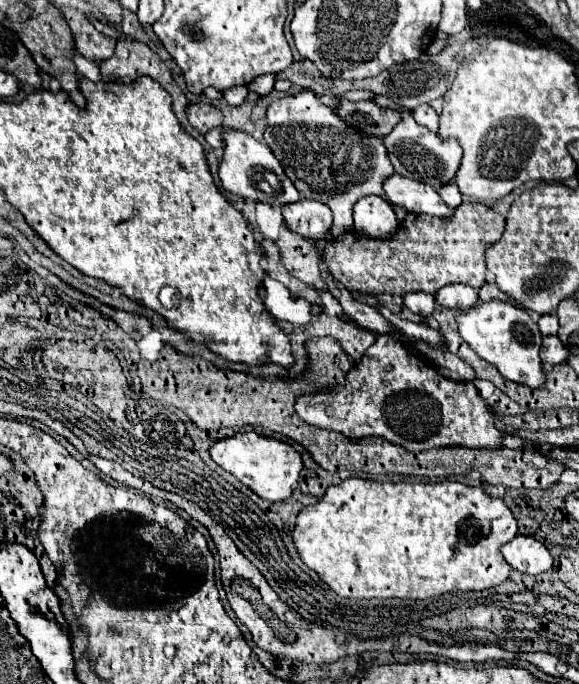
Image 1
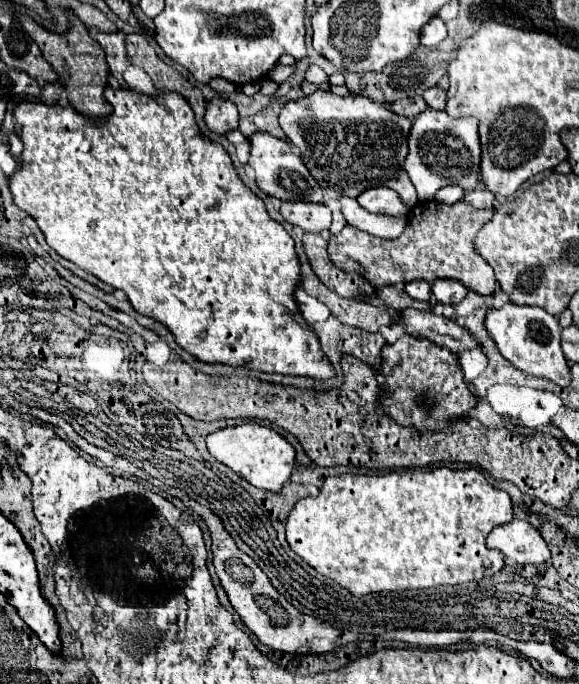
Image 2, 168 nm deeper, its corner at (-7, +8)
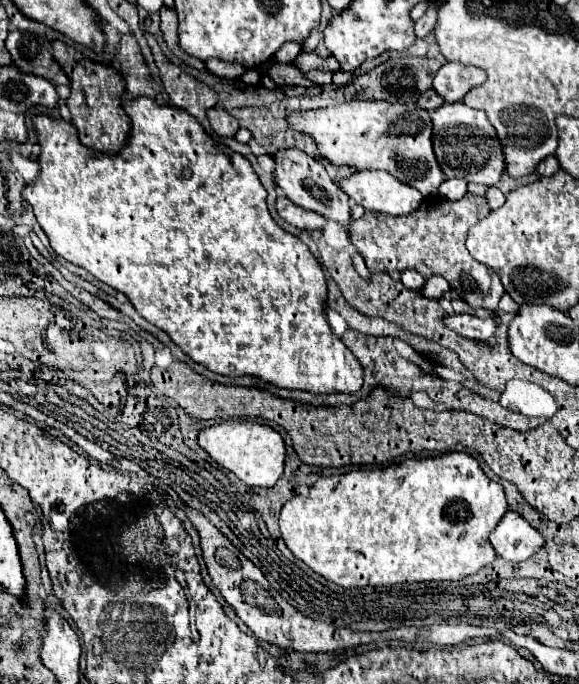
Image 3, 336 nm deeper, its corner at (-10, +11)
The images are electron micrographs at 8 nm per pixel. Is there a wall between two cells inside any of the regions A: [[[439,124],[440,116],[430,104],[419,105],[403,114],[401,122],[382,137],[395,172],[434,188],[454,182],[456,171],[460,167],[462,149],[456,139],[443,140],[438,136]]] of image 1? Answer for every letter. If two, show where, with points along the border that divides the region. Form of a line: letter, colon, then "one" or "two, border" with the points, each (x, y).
A: two, border (410, 112), (417, 123), (420, 123), (432, 132), (436, 132)

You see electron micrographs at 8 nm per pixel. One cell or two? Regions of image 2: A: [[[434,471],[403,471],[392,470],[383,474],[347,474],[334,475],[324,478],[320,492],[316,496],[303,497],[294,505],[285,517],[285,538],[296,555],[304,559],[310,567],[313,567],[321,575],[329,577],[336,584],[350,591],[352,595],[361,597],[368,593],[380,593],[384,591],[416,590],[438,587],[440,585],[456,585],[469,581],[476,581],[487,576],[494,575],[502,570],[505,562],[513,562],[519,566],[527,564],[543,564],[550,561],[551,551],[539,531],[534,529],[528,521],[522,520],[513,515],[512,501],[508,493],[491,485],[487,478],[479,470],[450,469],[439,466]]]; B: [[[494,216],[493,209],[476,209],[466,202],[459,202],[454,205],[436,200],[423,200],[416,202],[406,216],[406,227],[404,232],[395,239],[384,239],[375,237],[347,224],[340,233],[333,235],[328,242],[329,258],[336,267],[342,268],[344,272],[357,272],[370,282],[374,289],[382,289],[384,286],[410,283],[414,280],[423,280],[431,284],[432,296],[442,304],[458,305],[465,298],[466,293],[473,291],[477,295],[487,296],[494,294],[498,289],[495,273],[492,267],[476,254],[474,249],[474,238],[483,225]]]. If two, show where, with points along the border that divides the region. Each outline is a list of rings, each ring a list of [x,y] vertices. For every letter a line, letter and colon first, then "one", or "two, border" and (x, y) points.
A: two, border (514, 517), (496, 526), (487, 535), (485, 540), (489, 548), (497, 550), (506, 560)
B: two, border (431, 284), (437, 278), (447, 277), (457, 280), (467, 290)

